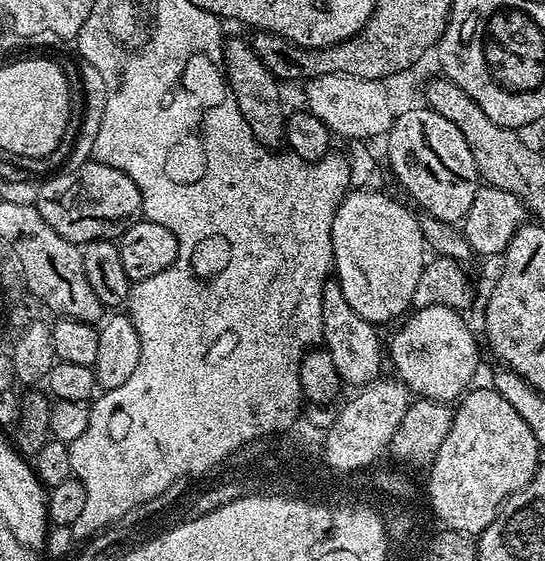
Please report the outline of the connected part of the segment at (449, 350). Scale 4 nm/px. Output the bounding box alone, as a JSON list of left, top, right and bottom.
[388,306,479,404]

